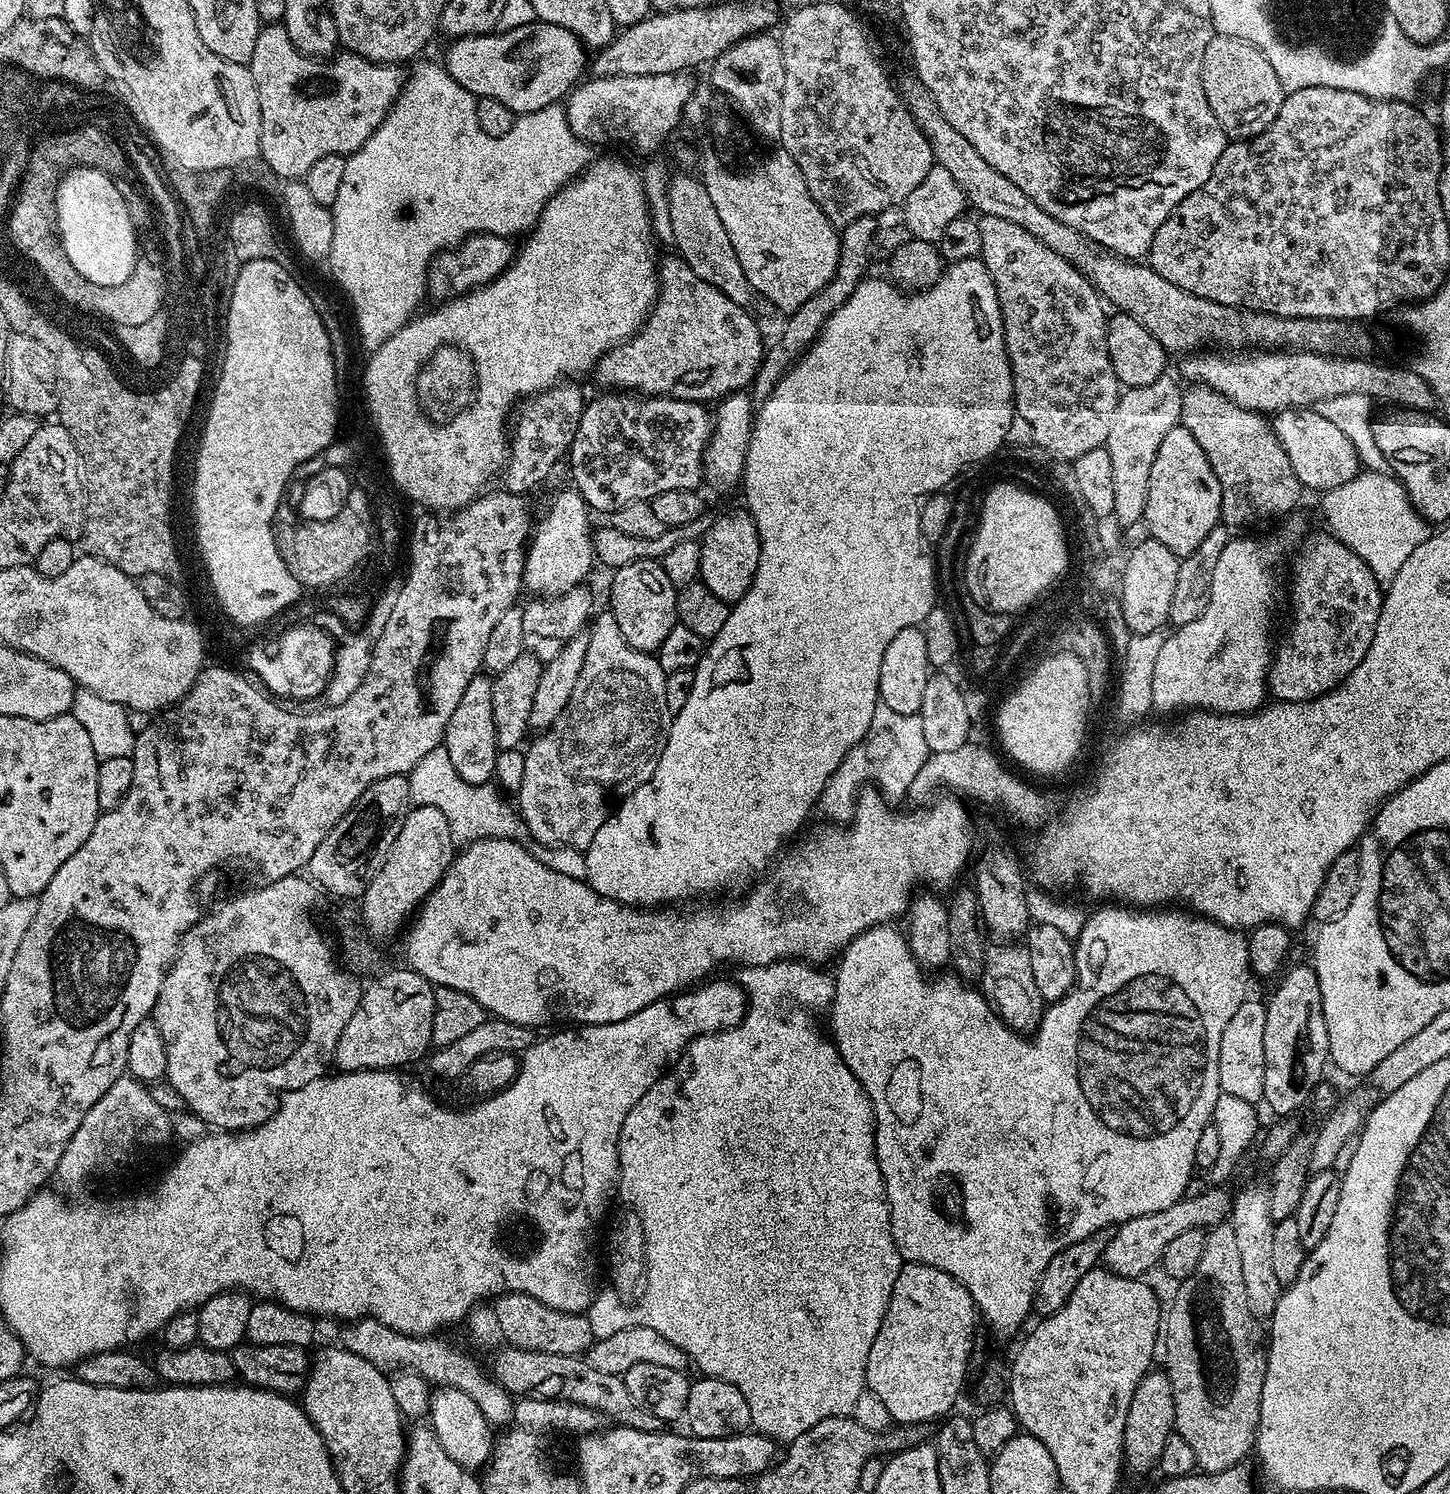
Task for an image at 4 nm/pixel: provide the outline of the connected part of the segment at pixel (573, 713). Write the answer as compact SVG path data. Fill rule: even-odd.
M611 610L591 621L586 646L586 662L566 710L524 752L526 771L518 793L518 811L526 832L543 846L587 850L598 834L598 826L606 822L620 801L654 774L654 766L668 737L670 713L666 706L666 674L650 652L640 652L618 630Z

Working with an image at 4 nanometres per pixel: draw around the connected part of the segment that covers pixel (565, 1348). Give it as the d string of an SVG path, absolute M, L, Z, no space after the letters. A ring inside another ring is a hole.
M505 1292L504 1295L495 1297L494 1307L498 1323L502 1326L502 1334L511 1347L546 1354L557 1352L567 1356L580 1356L587 1353L588 1347L592 1345L594 1337L587 1315L547 1308L545 1304L538 1302L538 1298L517 1292Z

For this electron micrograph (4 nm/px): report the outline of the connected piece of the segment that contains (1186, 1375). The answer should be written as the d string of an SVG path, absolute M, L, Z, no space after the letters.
M1221 1222L1207 1229L1204 1245L1202 1246L1202 1258L1198 1258L1198 1266L1190 1278L1179 1281L1176 1297L1172 1305L1166 1308L1166 1323L1162 1328L1162 1352L1165 1352L1164 1360L1166 1371L1170 1378L1170 1386L1174 1386L1174 1414L1176 1415L1175 1435L1186 1438L1186 1442L1194 1450L1194 1458L1197 1465L1206 1472L1224 1472L1230 1466L1247 1461L1250 1453L1256 1446L1256 1431L1260 1421L1260 1407L1262 1406L1262 1382L1266 1382L1266 1370L1268 1369L1268 1353L1266 1351L1266 1332L1260 1329L1261 1321L1250 1310L1246 1302L1246 1282L1242 1278L1242 1258L1238 1255L1238 1238L1234 1238L1234 1230L1231 1223Z

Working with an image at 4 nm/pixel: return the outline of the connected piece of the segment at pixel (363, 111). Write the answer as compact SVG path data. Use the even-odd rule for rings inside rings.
M280 22L261 27L250 67L262 114L262 156L285 181L303 178L326 154L347 158L359 150L392 109L406 79L403 67L375 64L347 50L327 62L302 54Z

